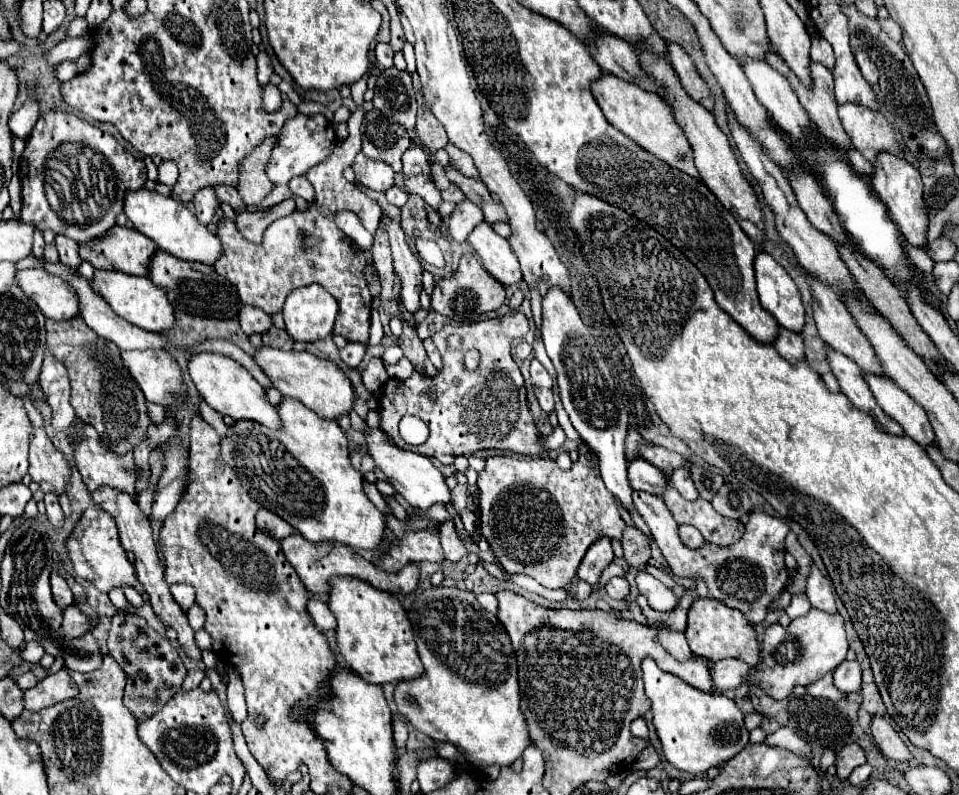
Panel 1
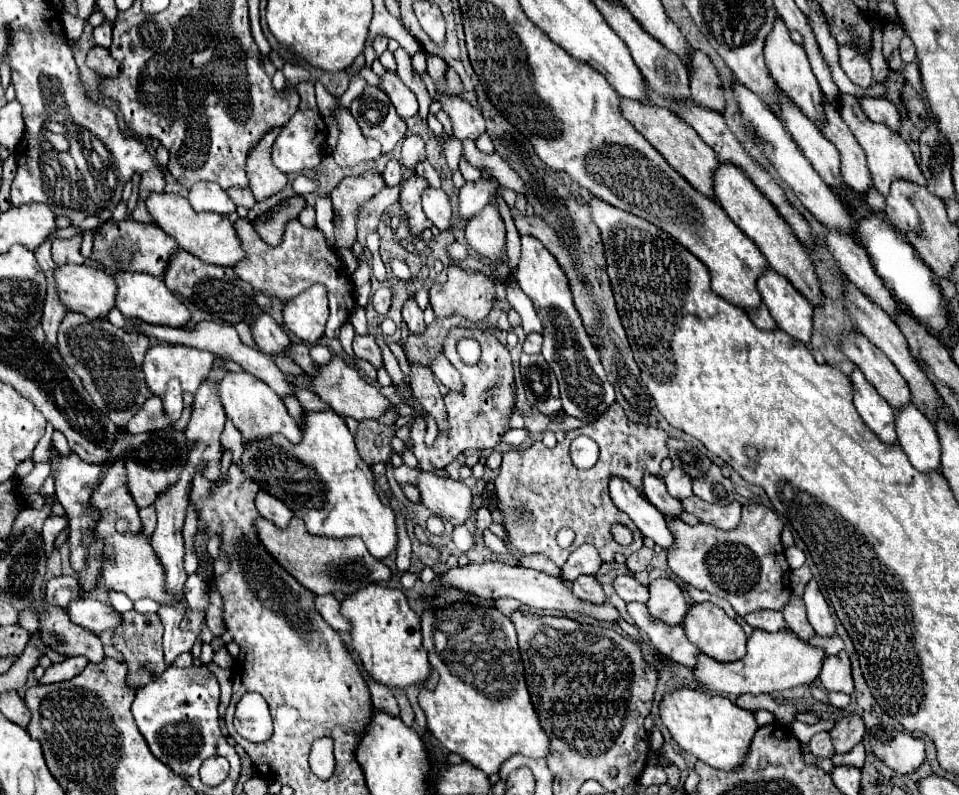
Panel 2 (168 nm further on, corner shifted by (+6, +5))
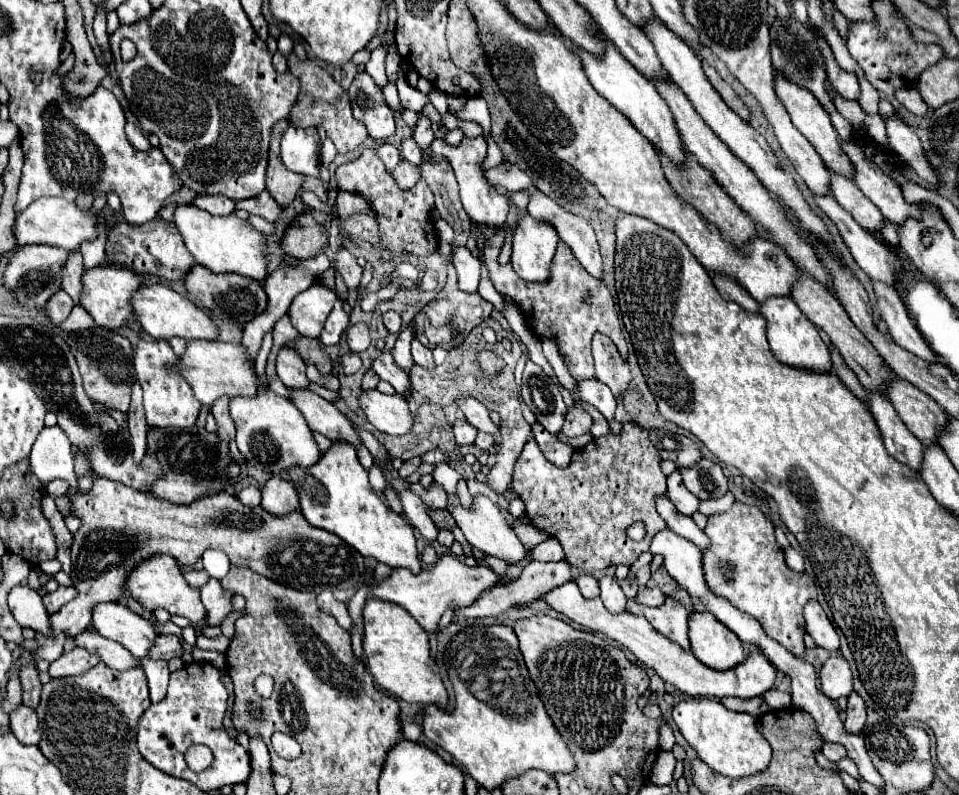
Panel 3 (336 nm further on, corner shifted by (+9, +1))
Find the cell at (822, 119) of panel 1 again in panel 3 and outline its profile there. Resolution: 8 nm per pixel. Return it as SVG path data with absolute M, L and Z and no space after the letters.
M840 140L842 150L848 154L854 166L854 182L862 190L862 194L872 200L880 212L894 224L902 224L908 216L920 216L916 204L906 204L902 198L902 190L896 182L892 182L872 160L860 152L860 148L850 140Z

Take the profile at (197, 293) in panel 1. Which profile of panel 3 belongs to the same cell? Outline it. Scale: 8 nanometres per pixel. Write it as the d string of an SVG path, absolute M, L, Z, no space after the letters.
M196 264L188 270L188 276L182 278L184 288L188 294L192 294L202 310L210 316L210 320L218 328L218 342L240 342L240 326L246 324L248 320L256 318L266 308L266 292L260 282L240 276L240 274L214 274L208 268Z

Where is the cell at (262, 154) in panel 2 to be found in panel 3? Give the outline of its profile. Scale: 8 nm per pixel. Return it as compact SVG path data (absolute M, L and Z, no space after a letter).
M280 120L272 128L272 142L270 142L270 152L268 152L268 172L266 172L266 188L280 206L288 206L304 182L304 176L286 170L280 160L280 138L286 128L288 128L288 120Z

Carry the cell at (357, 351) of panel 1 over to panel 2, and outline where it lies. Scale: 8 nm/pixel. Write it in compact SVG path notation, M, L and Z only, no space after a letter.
M357 334L353 340L353 350L359 358L371 362L377 370L383 366L383 354L381 354L381 348L377 346L373 336L359 336Z

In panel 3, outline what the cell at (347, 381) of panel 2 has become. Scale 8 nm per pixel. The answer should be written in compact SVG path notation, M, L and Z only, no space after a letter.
M362 390L358 396L358 404L368 422L374 424L380 432L400 436L410 432L412 428L414 418L410 416L408 402L398 394L386 396L378 390Z

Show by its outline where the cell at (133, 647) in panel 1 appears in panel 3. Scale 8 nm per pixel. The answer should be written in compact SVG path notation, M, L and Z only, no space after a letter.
M158 636L154 646L148 650L150 660L158 660L162 656L180 656L180 642L176 636Z

